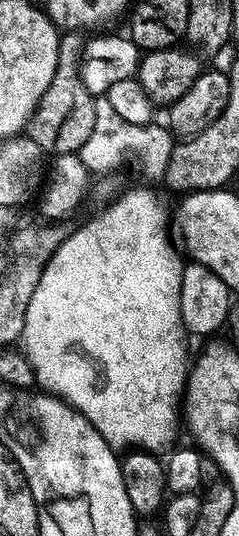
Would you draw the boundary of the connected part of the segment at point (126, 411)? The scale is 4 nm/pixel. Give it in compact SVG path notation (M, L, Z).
M132 188L129 192L128 189L121 191L107 208L95 214L97 216L93 220L86 221L81 228L77 227L71 236L64 239L62 246L58 246L58 250L52 255L48 265L44 267L42 278L26 306L26 316L18 344L25 359L32 367L36 384L44 387L41 389L47 395L56 396L59 400L67 402L74 410L78 410L87 418L90 426L94 426L94 430L98 430L98 434L106 438L106 442L112 449L124 448L123 450L164 454L177 443L176 420L178 424L178 409L182 404L184 382L188 378L190 367L190 355L188 356L188 348L184 345L186 329L183 324L181 307L182 274L185 261L180 260L181 253L170 231L170 208L168 212L167 206L160 201L158 193L151 192L148 188Z

